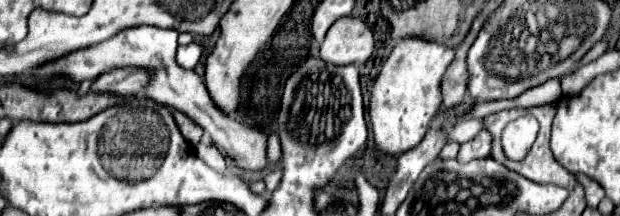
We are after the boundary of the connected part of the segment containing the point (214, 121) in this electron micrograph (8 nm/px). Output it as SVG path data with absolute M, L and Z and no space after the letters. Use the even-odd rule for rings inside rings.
M135 26L135 28L125 28L113 38L99 42L89 48L81 48L75 52L69 52L53 62L43 64L39 70L33 72L33 78L43 84L53 80L55 76L63 76L73 80L75 84L81 84L85 80L95 80L97 76L111 72L115 68L141 68L149 74L149 84L145 84L145 92L149 98L167 104L173 110L185 112L191 120L195 120L213 140L215 146L223 148L227 156L235 160L235 166L243 170L263 170L267 168L267 136L261 130L247 128L241 122L233 120L209 96L209 90L203 82L201 76L197 76L193 70L179 68L175 62L175 52L177 52L177 30L163 30L157 26Z

